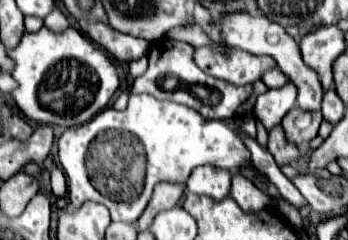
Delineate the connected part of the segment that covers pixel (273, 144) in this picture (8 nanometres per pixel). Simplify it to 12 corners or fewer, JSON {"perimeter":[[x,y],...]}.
{"perimeter":[[281,127],[269,131],[269,153],[279,167],[295,165],[301,151]]}

